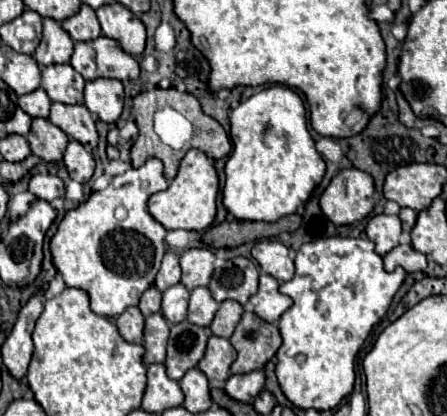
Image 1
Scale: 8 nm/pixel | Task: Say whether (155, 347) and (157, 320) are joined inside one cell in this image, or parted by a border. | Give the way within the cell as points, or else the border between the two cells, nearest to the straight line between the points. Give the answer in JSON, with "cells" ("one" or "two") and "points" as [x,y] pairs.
{"cells":"one","points":[[163,334]]}

